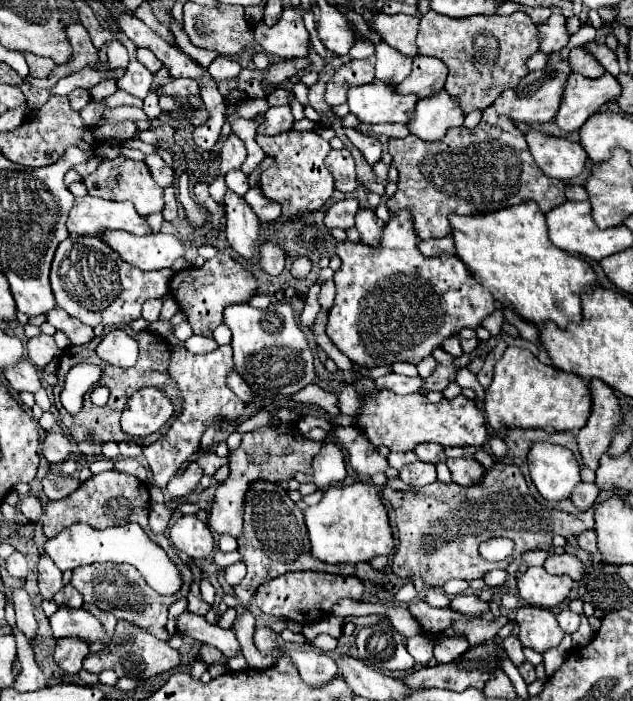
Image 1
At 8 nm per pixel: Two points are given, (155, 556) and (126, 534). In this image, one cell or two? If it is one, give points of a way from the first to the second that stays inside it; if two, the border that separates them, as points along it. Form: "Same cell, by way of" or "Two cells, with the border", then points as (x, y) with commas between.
Same cell, by way of (141, 549)

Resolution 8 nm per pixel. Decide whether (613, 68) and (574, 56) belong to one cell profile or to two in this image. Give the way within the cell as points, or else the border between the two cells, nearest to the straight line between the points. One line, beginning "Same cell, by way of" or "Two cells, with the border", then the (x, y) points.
Two cells, with the border (583, 45), (583, 47), (585, 47), (585, 51), (587, 53), (590, 53), (595, 59), (597, 59), (597, 61), (605, 68), (606, 72)

